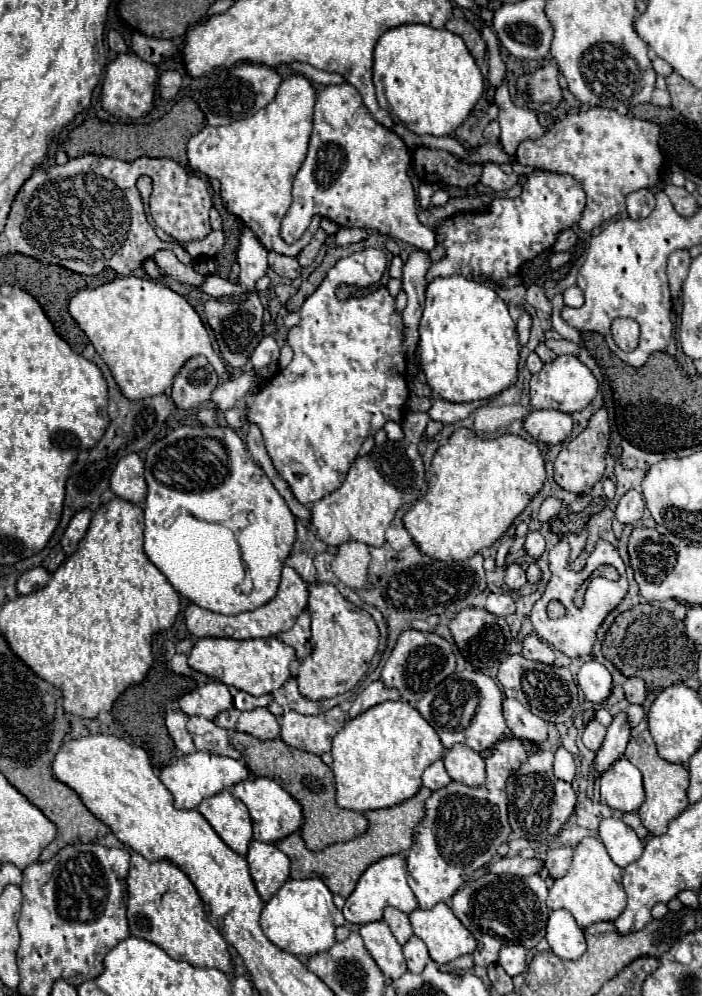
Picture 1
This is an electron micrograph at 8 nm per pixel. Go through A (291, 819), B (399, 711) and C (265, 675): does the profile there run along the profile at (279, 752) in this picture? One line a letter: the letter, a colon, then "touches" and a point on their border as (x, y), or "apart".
A: touches (288, 793)
B: touches (335, 793)
C: apart

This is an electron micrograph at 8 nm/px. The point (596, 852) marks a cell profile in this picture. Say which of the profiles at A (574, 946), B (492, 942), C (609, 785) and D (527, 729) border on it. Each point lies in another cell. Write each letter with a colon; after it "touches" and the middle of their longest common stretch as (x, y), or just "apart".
A: touches (570, 913)
B: touches (546, 900)
C: apart
D: apart

